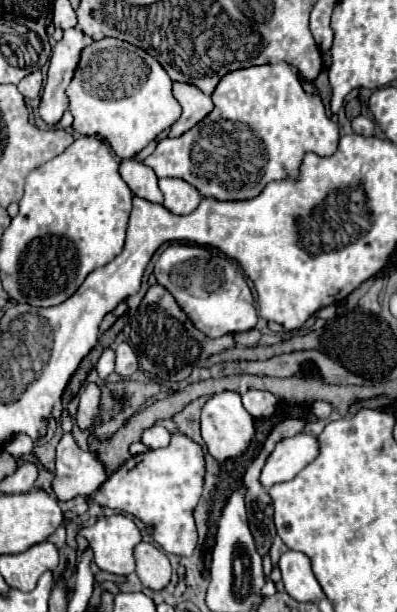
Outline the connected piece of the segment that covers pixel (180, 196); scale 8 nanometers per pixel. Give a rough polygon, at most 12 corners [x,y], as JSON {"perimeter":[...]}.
{"perimeter":[[159,179],[165,207],[187,215],[201,203],[183,179]]}

